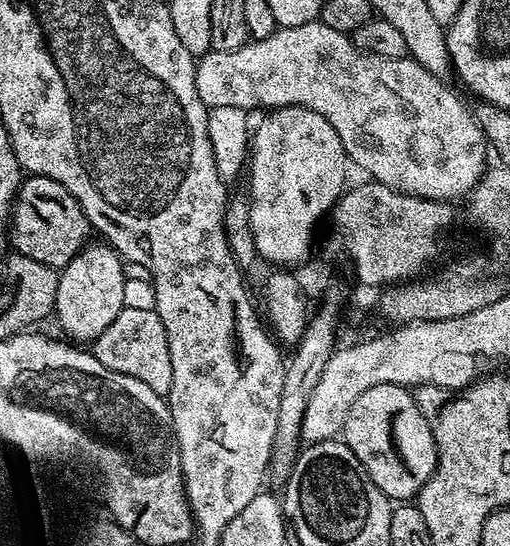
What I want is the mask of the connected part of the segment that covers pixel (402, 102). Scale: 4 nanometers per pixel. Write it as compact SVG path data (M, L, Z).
M315 20L308 24L300 24L299 26L277 28L266 39L247 41L246 45L232 52L220 52L219 50L209 49L197 59L194 75L196 76L196 92L200 96L202 103L210 110L215 110L221 106L235 106L250 112L253 111L253 106L259 102L260 105L266 106L265 108L306 106L312 112L320 112L320 116L324 116L328 120L328 124L332 124L332 128L336 128L336 136L340 136L340 144L344 144L347 159L353 165L355 162L366 173L366 176L369 176L373 181L384 184L393 190L399 190L401 194L411 194L417 198L427 198L433 202L449 203L451 201L450 198L458 198L461 194L469 195L474 187L481 182L482 175L488 169L488 161L486 162L486 150L488 151L486 135L483 134L477 120L472 117L471 107L469 105L466 107L445 86L447 83L443 79L432 76L432 72L420 68L420 64L416 64L414 59L409 56L405 58L389 58L379 54L369 54L366 50L357 50L354 47L354 39L351 35L336 32L336 28L328 28L328 24L324 24L320 20Z

